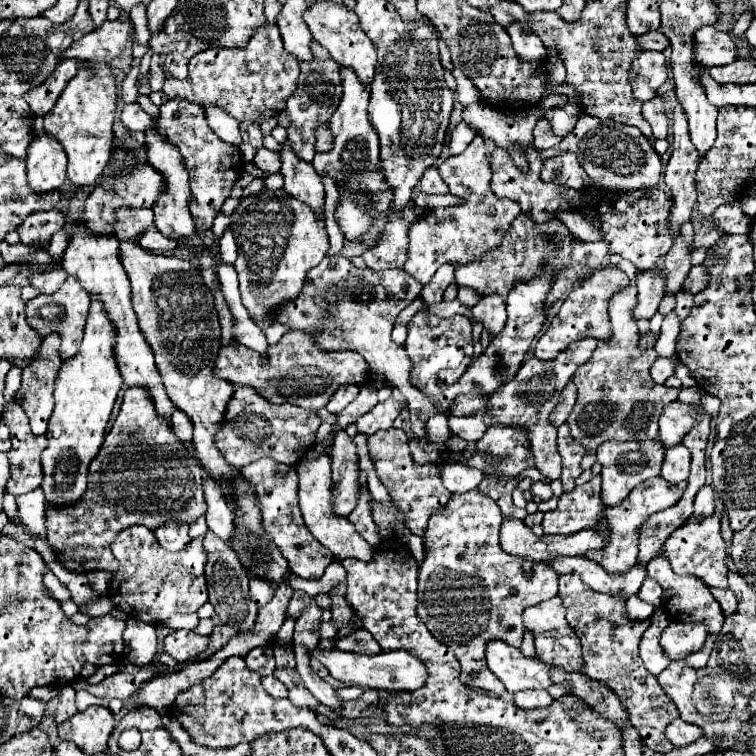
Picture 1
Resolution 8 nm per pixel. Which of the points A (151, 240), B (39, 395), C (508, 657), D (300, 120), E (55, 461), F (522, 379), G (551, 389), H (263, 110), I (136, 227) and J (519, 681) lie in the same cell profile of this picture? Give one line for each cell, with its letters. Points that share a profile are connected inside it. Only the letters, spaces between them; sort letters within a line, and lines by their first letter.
A
B
C J
D
E
F G
H
I

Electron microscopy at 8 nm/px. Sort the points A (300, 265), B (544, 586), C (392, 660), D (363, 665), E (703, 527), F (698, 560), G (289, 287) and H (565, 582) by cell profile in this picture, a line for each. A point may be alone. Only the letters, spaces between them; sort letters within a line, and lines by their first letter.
A G
B
C D
E F
H

